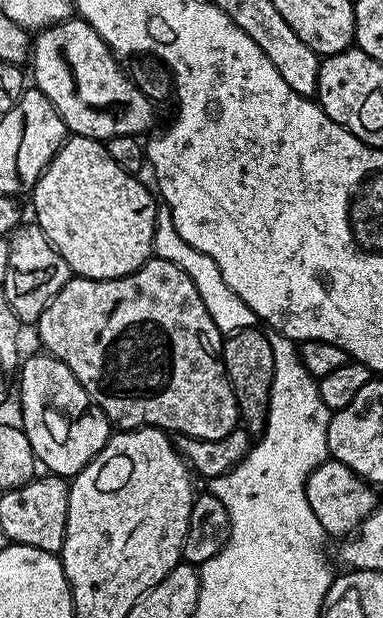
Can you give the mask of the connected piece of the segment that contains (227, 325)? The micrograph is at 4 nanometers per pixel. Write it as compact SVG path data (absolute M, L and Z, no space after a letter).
M164 202L158 203L155 214L155 234L153 235L153 256L163 262L171 262L195 282L195 290L199 290L199 298L203 298L203 306L207 306L207 314L211 314L211 322L223 334L230 334L241 330L247 330L258 323L255 310L227 286L227 278L223 278L223 270L215 266L215 258L207 258L203 250L195 250L195 246L183 242L183 237L179 235L179 230L175 230L175 222L171 222L171 210Z

